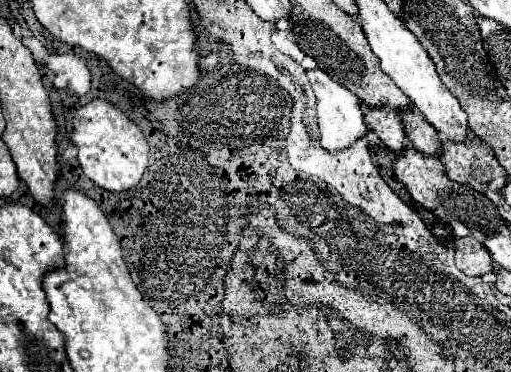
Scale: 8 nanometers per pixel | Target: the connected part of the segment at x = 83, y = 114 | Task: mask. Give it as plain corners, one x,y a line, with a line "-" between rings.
94,99
76,111
72,125
70,141
78,147
78,161
86,177
112,193
128,191
138,185
148,167
150,147
144,133
126,117
124,111
108,101

